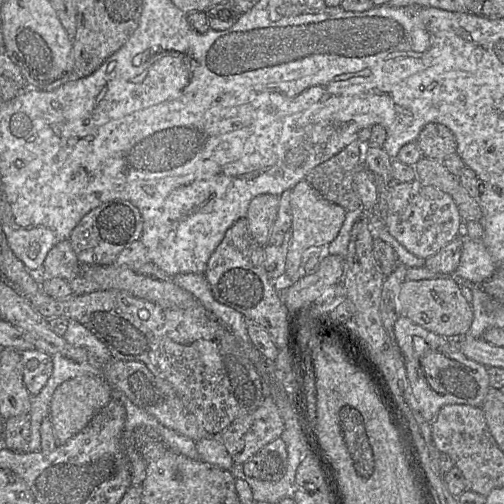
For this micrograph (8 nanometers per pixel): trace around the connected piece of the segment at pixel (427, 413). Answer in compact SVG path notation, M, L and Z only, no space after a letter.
M399 316L395 322L394 337L403 355L408 378L405 400L409 407L419 411L427 422L432 423L440 409L448 404L482 407L490 388L487 367L466 357L459 349L457 339L449 339L430 332L405 316Z

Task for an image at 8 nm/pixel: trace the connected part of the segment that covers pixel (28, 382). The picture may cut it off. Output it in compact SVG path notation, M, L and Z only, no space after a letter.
M36 349L23 351L20 355L23 364L23 383L31 397L36 396L51 376L51 356Z

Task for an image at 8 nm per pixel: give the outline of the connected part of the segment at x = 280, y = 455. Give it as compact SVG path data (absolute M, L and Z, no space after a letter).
M279 437L265 445L242 466L246 476L261 481L278 482L286 473L287 462L287 447Z

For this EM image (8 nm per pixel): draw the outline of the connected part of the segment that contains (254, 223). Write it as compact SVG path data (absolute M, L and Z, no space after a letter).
M262 194L254 197L248 207L246 220L251 237L264 247L277 217L279 196Z

